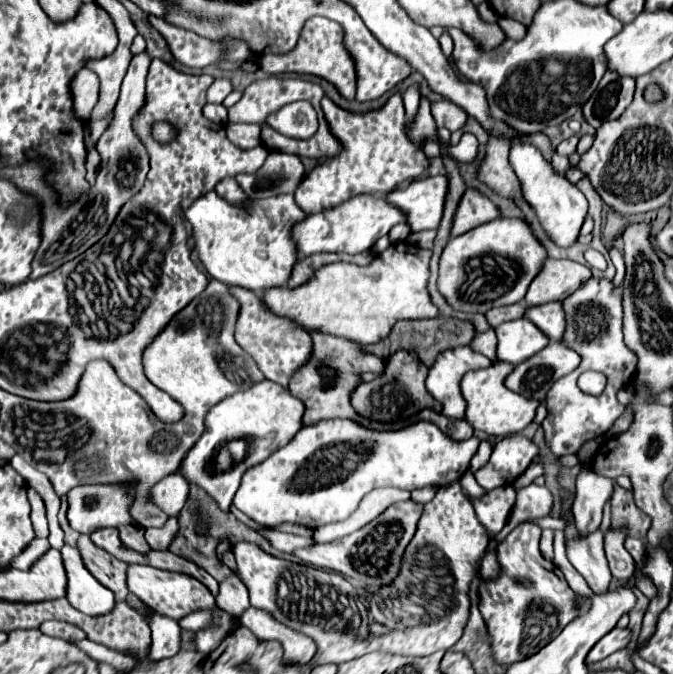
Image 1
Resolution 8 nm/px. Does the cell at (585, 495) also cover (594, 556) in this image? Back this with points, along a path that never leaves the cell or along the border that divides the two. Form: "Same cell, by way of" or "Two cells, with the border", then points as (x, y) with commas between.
Two cells, with the border (575, 492), (575, 499), (572, 511), (578, 531), (581, 531), (582, 535), (587, 535), (590, 534), (592, 531), (595, 531), (596, 529), (600, 528)

